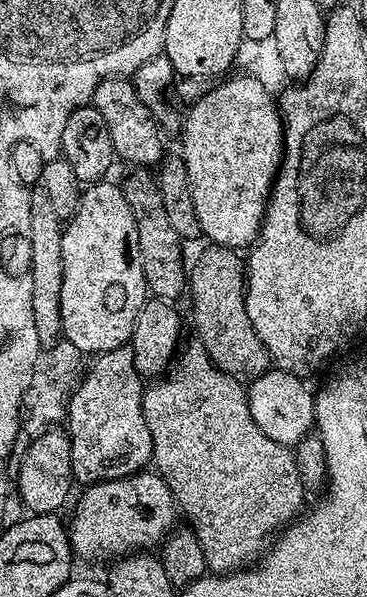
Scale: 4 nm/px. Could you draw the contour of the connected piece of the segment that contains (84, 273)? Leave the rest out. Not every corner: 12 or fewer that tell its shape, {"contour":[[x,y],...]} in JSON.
{"contour":[[101,180],[61,232],[61,335],[132,341],[146,301],[134,212]]}

